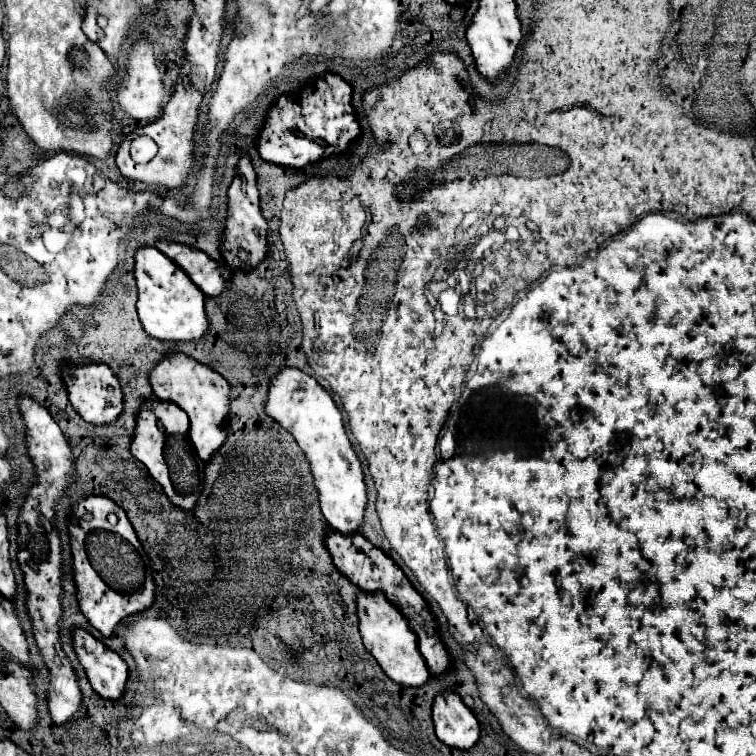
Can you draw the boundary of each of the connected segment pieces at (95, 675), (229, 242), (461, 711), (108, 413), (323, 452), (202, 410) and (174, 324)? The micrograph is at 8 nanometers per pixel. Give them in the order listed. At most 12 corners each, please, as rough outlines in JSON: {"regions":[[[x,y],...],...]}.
{"regions":[[[87,630],[71,632],[93,690],[119,700],[127,664]],[[249,154],[227,190],[221,254],[255,268],[267,252],[267,222]],[[457,692],[433,700],[437,738],[467,750],[479,740],[479,722]],[[101,362],[63,364],[69,402],[85,422],[123,408],[119,380]],[[299,368],[265,414],[311,466],[327,524],[359,532],[363,470],[331,394]],[[171,352],[149,372],[159,400],[191,422],[199,458],[225,442],[229,384]],[[135,252],[149,336],[197,340],[205,296],[163,252]]]}

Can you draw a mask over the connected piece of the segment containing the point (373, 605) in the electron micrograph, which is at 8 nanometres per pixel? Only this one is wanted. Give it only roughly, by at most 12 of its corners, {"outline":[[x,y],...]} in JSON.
{"outline":[[381,592],[357,594],[367,652],[401,686],[429,678],[417,638]]}

